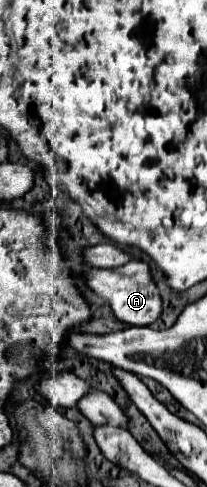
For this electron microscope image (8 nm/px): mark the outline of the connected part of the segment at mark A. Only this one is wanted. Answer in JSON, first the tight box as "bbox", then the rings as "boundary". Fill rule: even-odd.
{"bbox":[87,261,163,325],"boundary":[[[131,261],[117,269],[91,269],[87,273],[87,285],[101,295],[111,305],[115,317],[127,325],[151,325],[161,317],[163,299],[153,283],[151,267],[143,261]]]}

